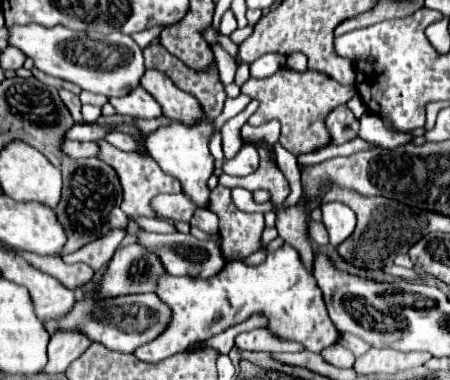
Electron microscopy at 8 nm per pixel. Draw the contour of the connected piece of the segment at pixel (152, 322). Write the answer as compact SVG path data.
M86 292L80 300L74 302L70 312L58 320L46 320L44 328L50 336L56 332L78 332L84 334L90 342L98 342L110 350L134 352L138 346L154 340L170 320L170 310L166 304L152 294L126 294L126 296L96 296Z

